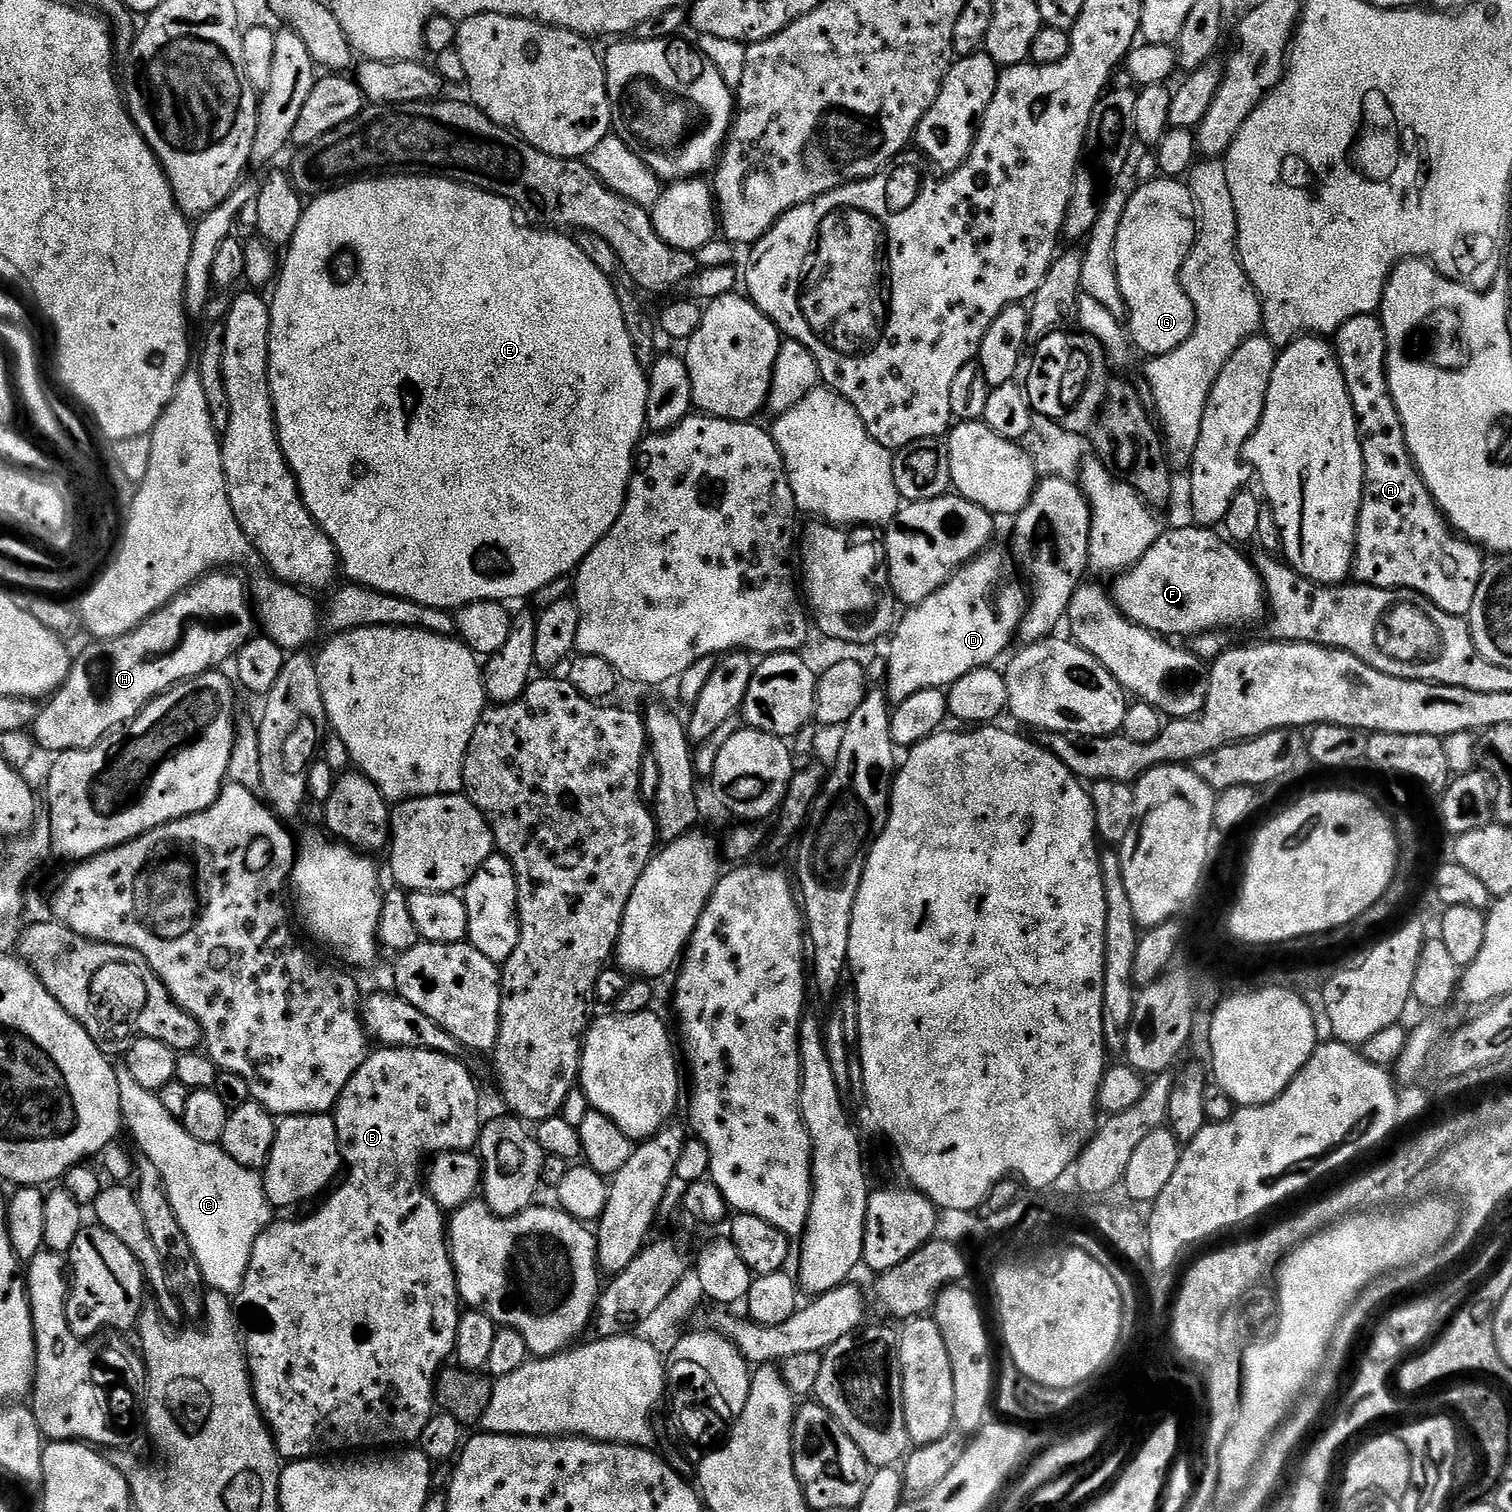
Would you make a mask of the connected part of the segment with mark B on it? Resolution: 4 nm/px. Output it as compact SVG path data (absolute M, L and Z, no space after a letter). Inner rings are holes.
M384 1046L379 1050L381 1052L373 1051L364 1065L350 1078L350 1082L346 1082L340 1101L334 1109L340 1154L346 1165L344 1185L340 1189L337 1187L313 1216L308 1216L305 1220L277 1219L268 1225L266 1231L254 1242L244 1285L234 1297L234 1315L242 1333L248 1372L252 1375L252 1393L260 1407L261 1416L272 1431L276 1453L284 1462L316 1458L321 1454L328 1454L324 1452L340 1452L343 1448L376 1450L381 1446L415 1445L422 1430L426 1430L426 1422L430 1422L434 1415L436 1377L445 1367L444 1359L447 1356L449 1359L456 1351L456 1335L462 1311L460 1291L456 1285L456 1268L452 1264L446 1235L446 1216L434 1202L434 1198L430 1198L427 1187L422 1183L422 1165L426 1158L437 1152L467 1152L479 1145L482 1127L480 1092L476 1089L475 1078L456 1056L435 1052L432 1048Z

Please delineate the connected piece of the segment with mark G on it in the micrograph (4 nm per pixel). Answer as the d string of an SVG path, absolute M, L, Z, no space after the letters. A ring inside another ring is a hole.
M1153 178L1139 185L1140 189L1128 197L1128 205L1118 226L1118 238L1114 246L1118 286L1124 299L1126 332L1131 343L1151 358L1170 354L1182 342L1190 338L1196 325L1194 306L1180 285L1180 271L1185 258L1196 241L1196 208L1192 205L1192 195L1187 183L1180 178Z

